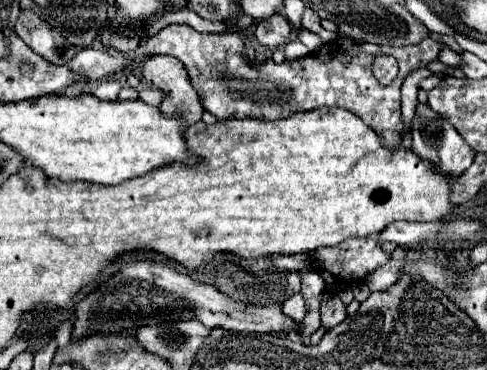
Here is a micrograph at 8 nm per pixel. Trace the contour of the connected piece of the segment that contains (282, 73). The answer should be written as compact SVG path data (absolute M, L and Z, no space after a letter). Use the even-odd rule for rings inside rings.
M169 24L153 36L153 56L167 54L185 66L193 88L207 112L217 120L227 118L259 118L279 120L295 112L307 112L323 106L337 106L359 116L371 130L375 130L383 146L397 150L403 132L401 118L401 94L399 86L405 76L417 68L427 68L439 58L441 44L433 38L425 38L413 46L377 46L351 38L339 38L323 44L315 52L299 58L275 64L271 58L261 66L253 66L243 56L243 40L239 34L201 34L187 24ZM373 54L391 54L399 62L399 76L391 86L381 86L371 72Z

